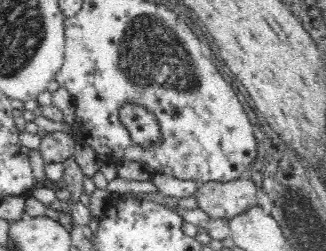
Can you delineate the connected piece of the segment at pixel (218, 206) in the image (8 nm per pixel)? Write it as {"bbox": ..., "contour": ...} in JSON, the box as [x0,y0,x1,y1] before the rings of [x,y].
{"bbox":[195,179,257,220],"contour":[[[251,179],[200,183],[195,192],[200,211],[207,217],[229,220],[257,205],[257,186]]]}

